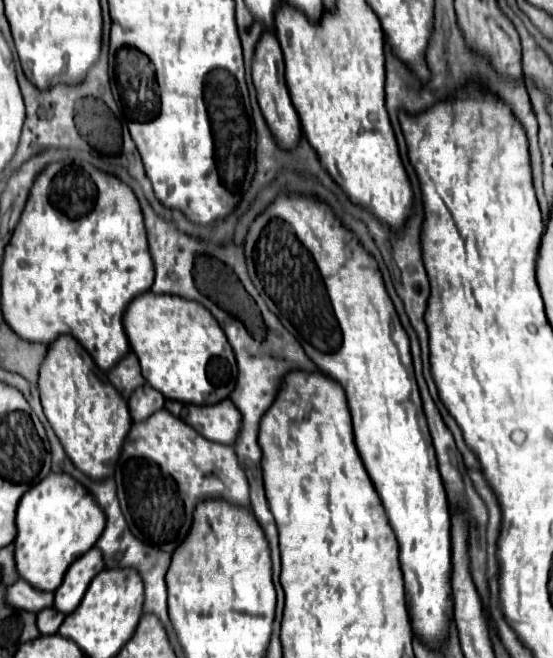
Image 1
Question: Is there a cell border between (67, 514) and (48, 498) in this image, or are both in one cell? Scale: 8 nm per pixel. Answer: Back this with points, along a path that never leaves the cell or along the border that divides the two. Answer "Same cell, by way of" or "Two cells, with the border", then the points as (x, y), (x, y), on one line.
Same cell, by way of (57, 505)

